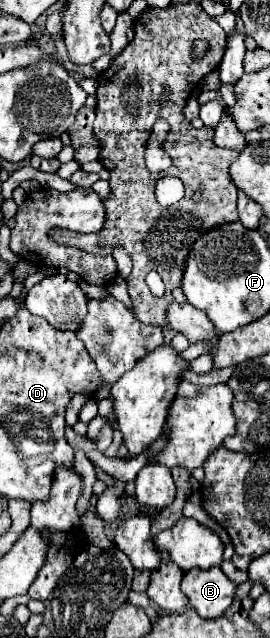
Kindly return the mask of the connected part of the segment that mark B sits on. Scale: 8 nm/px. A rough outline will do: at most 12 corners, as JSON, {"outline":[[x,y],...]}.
{"outline":[[220,570],[184,572],[182,592],[202,618],[230,608],[236,584]]}

